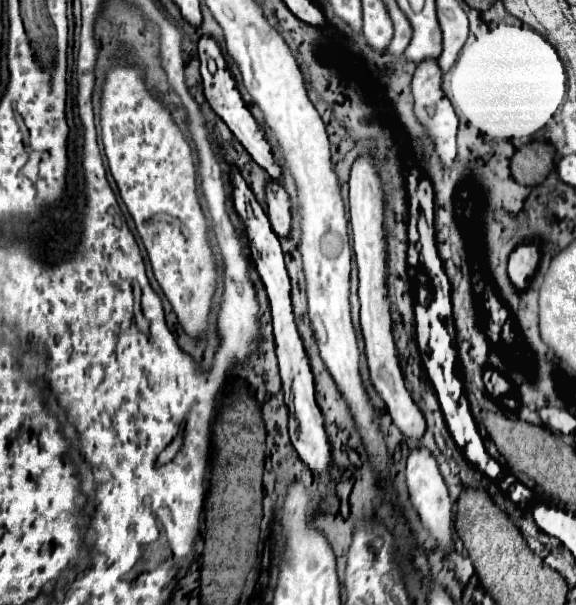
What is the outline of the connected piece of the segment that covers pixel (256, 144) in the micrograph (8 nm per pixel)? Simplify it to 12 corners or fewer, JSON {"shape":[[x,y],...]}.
{"shape":[[228,68],[202,70],[204,94],[272,180],[282,170]]}

